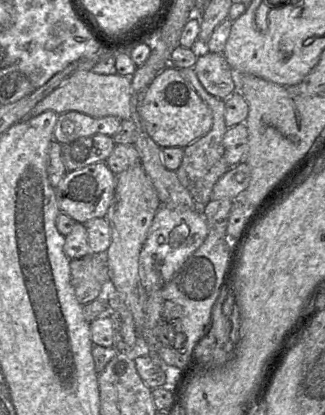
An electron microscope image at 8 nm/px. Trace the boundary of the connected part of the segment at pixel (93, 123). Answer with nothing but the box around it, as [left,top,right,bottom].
[53,111,121,144]

